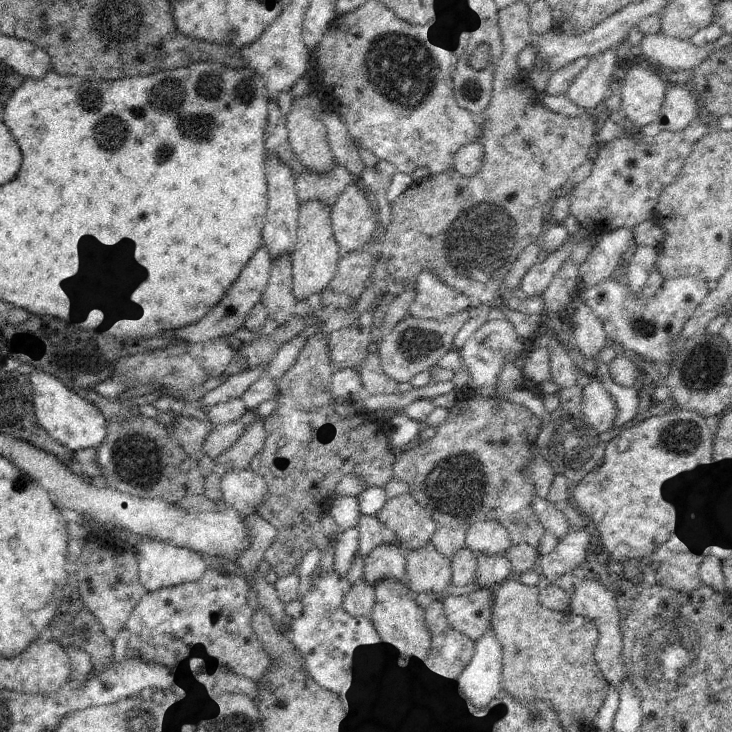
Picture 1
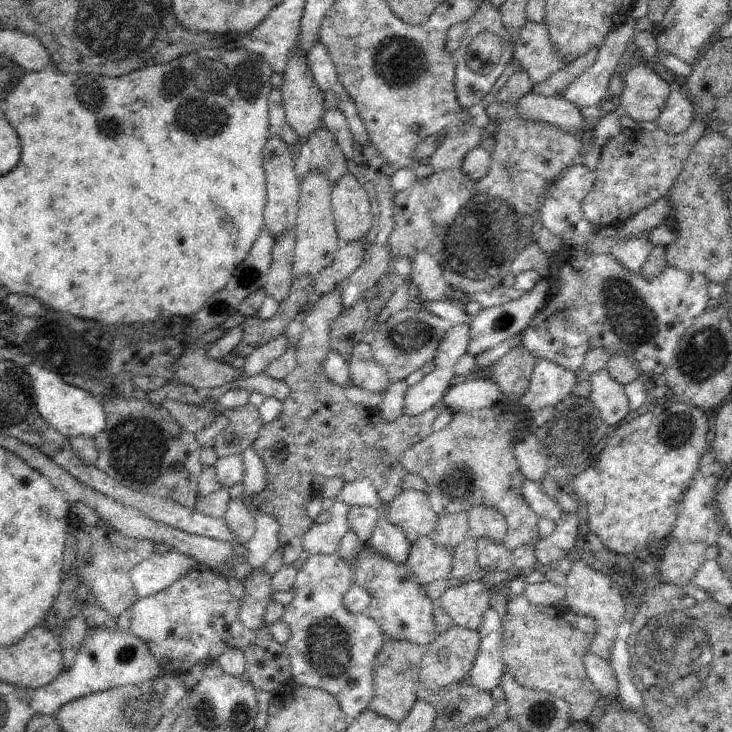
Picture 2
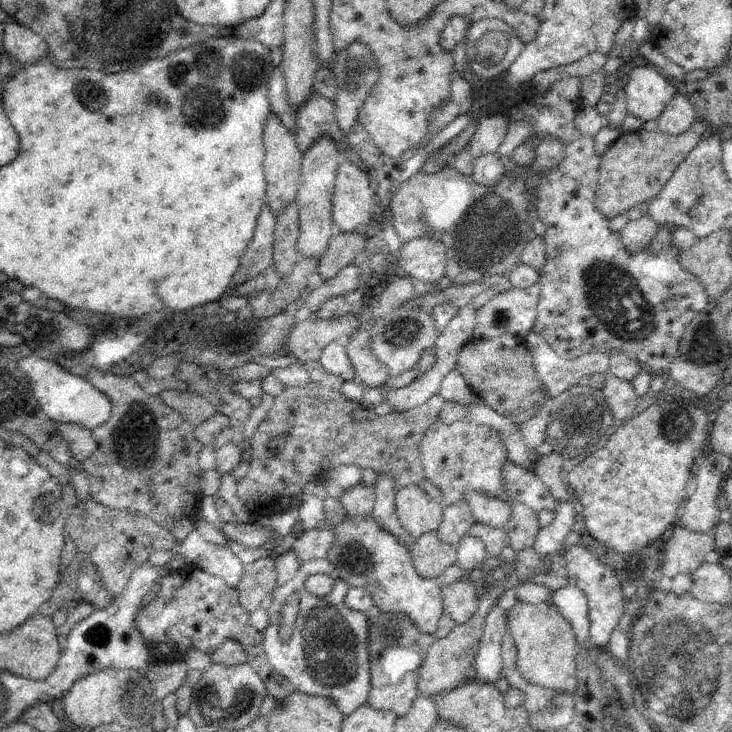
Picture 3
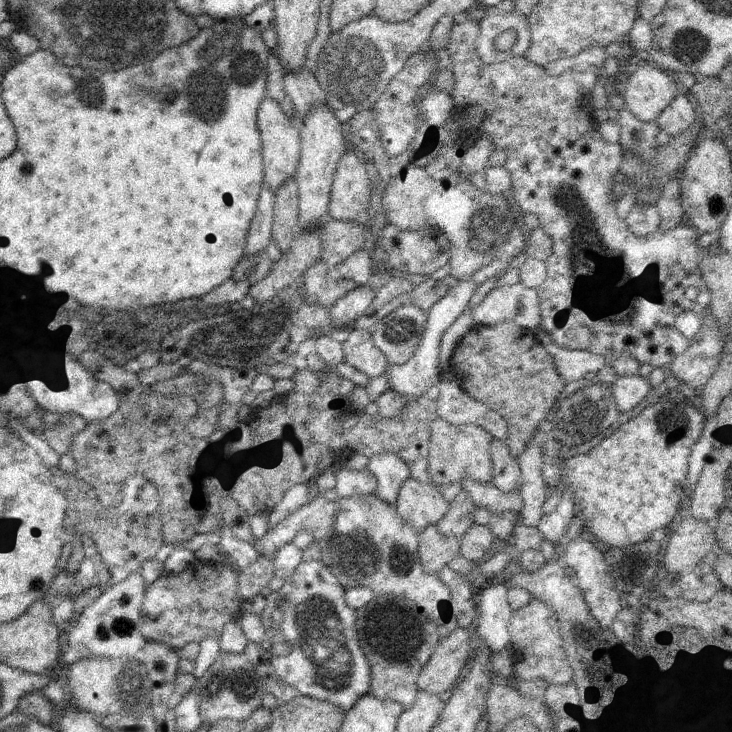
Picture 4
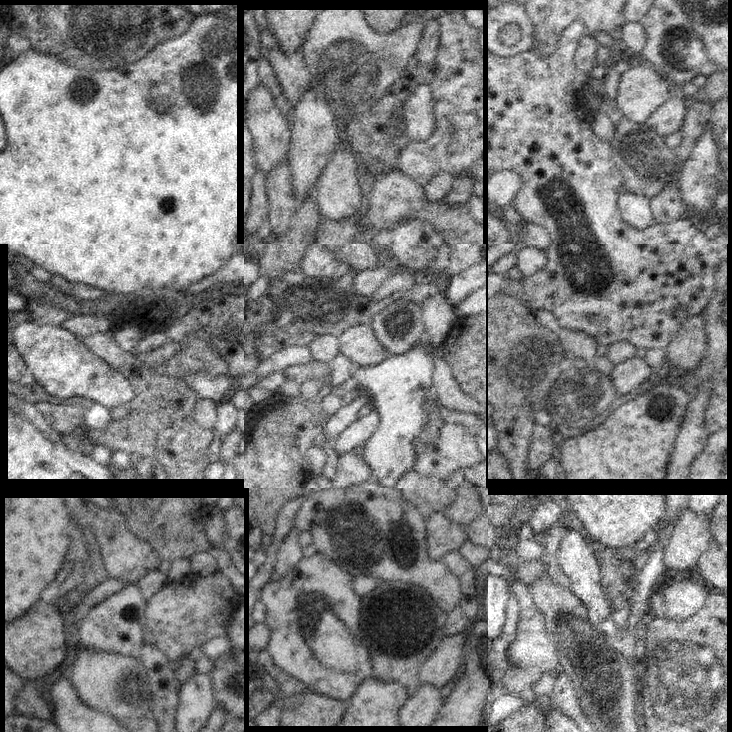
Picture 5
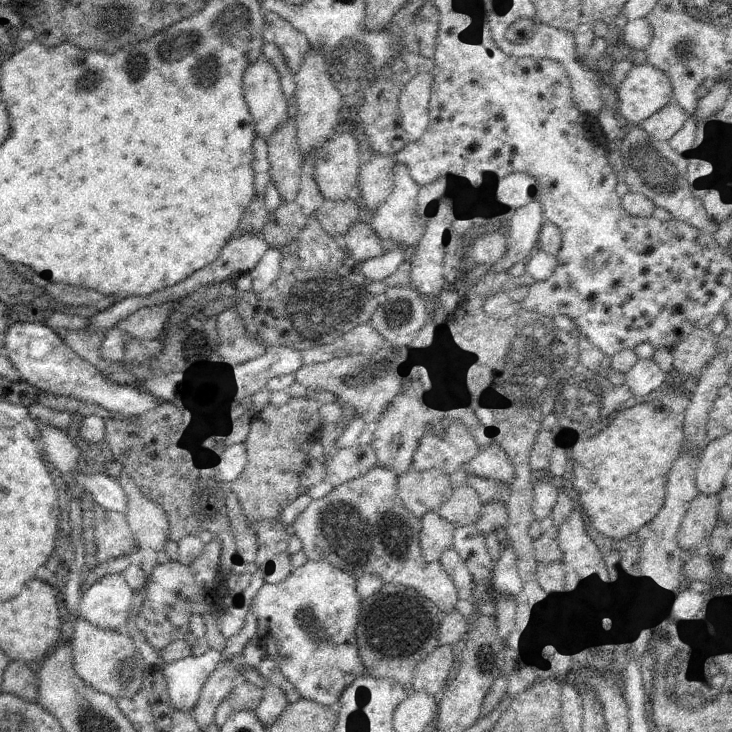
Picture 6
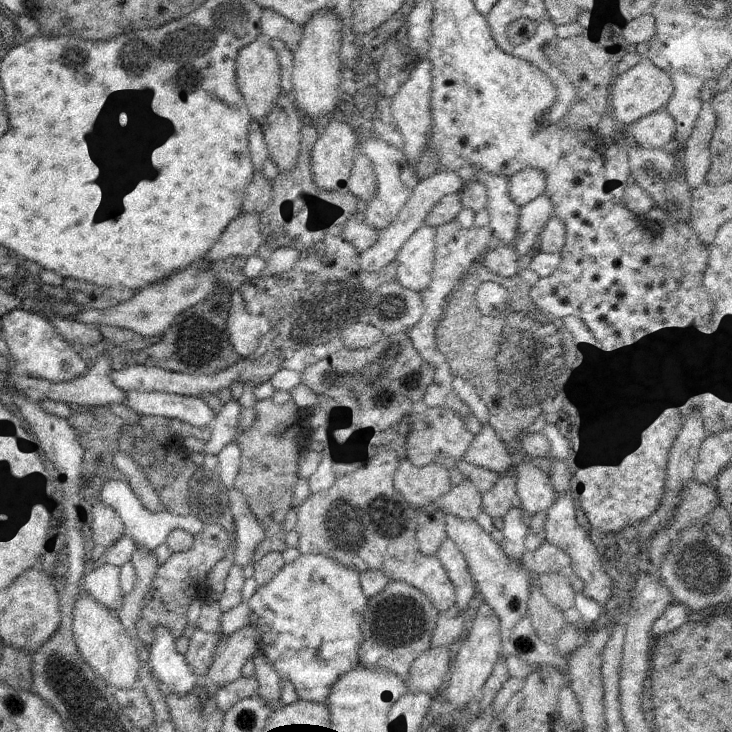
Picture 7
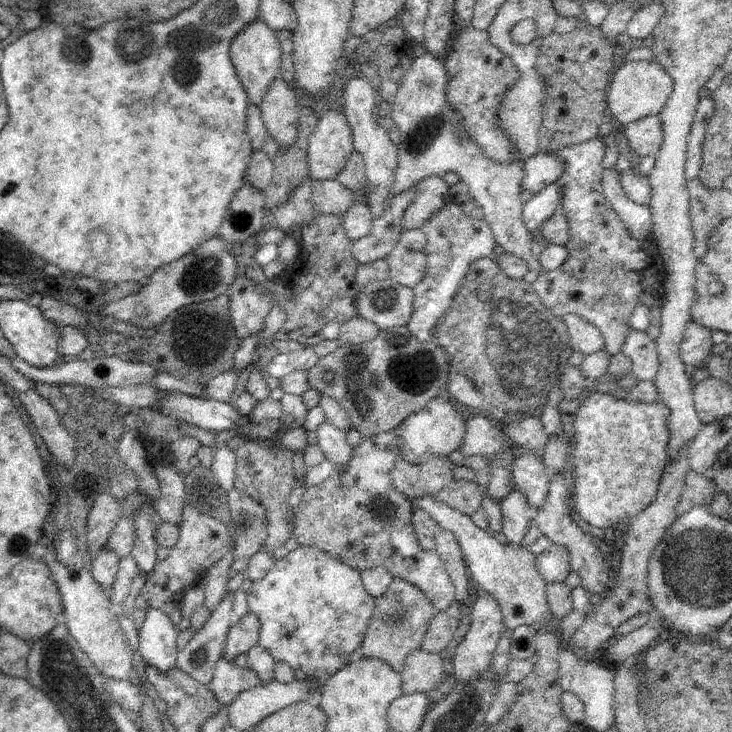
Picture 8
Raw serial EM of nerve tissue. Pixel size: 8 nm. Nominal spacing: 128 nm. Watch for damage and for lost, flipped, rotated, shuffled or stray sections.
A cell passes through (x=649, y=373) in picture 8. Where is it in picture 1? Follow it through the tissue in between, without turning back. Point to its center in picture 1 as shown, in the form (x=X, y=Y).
(x=598, y=406)

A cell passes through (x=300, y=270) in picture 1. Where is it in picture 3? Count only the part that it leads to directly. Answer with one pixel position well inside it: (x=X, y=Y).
(x=320, y=165)

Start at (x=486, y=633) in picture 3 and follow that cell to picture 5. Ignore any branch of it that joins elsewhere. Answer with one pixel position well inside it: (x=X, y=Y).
(x=489, y=609)

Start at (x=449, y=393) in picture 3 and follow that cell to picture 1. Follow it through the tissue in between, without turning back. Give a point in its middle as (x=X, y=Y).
(x=484, y=354)

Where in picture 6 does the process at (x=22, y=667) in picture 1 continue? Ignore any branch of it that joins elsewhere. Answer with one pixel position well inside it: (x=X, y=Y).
(x=28, y=627)

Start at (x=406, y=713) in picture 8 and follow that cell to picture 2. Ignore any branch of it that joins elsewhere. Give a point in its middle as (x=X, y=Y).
(x=420, y=720)

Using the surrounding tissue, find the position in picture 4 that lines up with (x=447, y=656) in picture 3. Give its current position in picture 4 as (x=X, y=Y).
(x=447, y=656)

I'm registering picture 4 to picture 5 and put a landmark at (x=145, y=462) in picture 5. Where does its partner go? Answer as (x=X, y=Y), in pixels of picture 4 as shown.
(x=137, y=471)

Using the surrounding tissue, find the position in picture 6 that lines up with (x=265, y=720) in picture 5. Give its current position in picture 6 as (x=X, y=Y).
(x=260, y=726)

